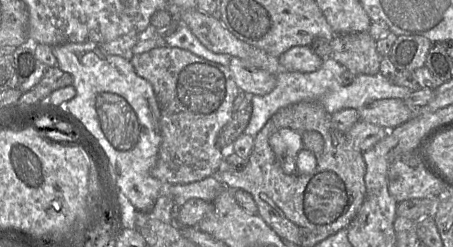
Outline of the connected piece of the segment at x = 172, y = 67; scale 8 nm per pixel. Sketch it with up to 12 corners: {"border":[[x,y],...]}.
{"border":[[178,47],[134,55],[161,113],[151,175],[215,176],[241,91],[230,69]]}

